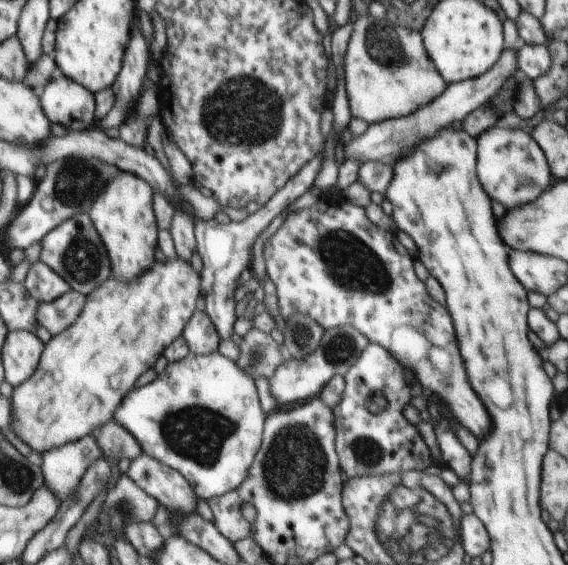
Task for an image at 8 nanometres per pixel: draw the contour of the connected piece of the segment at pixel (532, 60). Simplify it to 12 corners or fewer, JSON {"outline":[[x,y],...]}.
{"outline":[[522,45],[519,74],[534,81],[546,74],[552,58],[546,45]]}

